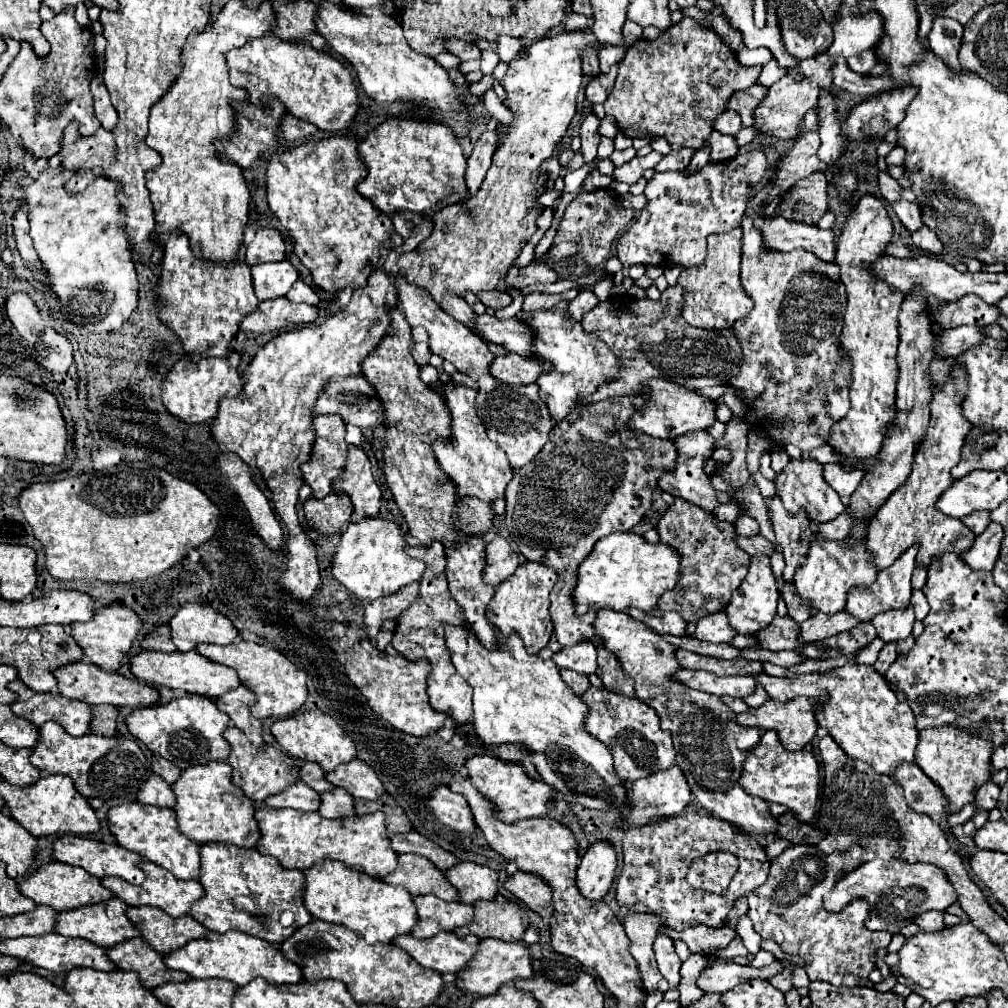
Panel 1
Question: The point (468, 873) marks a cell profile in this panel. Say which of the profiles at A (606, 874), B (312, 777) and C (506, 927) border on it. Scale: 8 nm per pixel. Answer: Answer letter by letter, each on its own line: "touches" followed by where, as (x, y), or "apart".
A: apart
B: apart
C: touches (485, 899)

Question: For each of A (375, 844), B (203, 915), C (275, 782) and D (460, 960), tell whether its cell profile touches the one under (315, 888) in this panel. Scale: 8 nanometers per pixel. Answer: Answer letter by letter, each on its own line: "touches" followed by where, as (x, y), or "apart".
A: touches (346, 865)
B: touches (303, 895)
C: apart
D: touches (400, 935)

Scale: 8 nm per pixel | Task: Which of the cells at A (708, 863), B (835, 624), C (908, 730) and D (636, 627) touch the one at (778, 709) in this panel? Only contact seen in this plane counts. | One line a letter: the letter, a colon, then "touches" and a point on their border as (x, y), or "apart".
A: apart
B: apart
C: touches (805, 698)
D: touches (747, 725)

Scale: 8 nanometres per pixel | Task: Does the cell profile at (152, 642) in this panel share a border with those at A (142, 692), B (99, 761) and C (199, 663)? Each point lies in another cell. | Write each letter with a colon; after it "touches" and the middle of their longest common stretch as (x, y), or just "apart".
A: apart
B: apart
C: touches (159, 651)

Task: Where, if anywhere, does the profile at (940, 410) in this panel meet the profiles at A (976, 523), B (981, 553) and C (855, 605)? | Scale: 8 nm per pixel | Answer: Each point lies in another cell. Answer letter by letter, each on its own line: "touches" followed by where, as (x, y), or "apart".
A: touches (968, 527)
B: touches (970, 546)
C: touches (900, 554)

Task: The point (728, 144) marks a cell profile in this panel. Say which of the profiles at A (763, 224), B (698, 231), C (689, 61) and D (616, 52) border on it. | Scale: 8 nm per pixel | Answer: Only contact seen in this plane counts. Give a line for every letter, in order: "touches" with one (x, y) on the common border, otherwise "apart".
A: apart
B: touches (724, 160)
C: touches (708, 138)
D: apart

